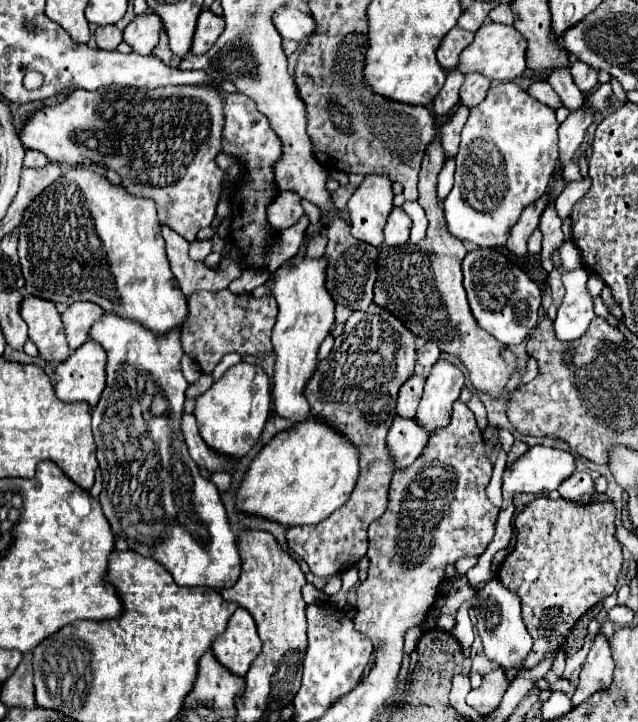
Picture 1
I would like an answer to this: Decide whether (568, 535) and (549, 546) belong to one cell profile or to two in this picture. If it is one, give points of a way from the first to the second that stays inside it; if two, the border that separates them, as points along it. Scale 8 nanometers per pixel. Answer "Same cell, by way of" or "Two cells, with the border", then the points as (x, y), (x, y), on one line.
Same cell, by way of (555, 545)

